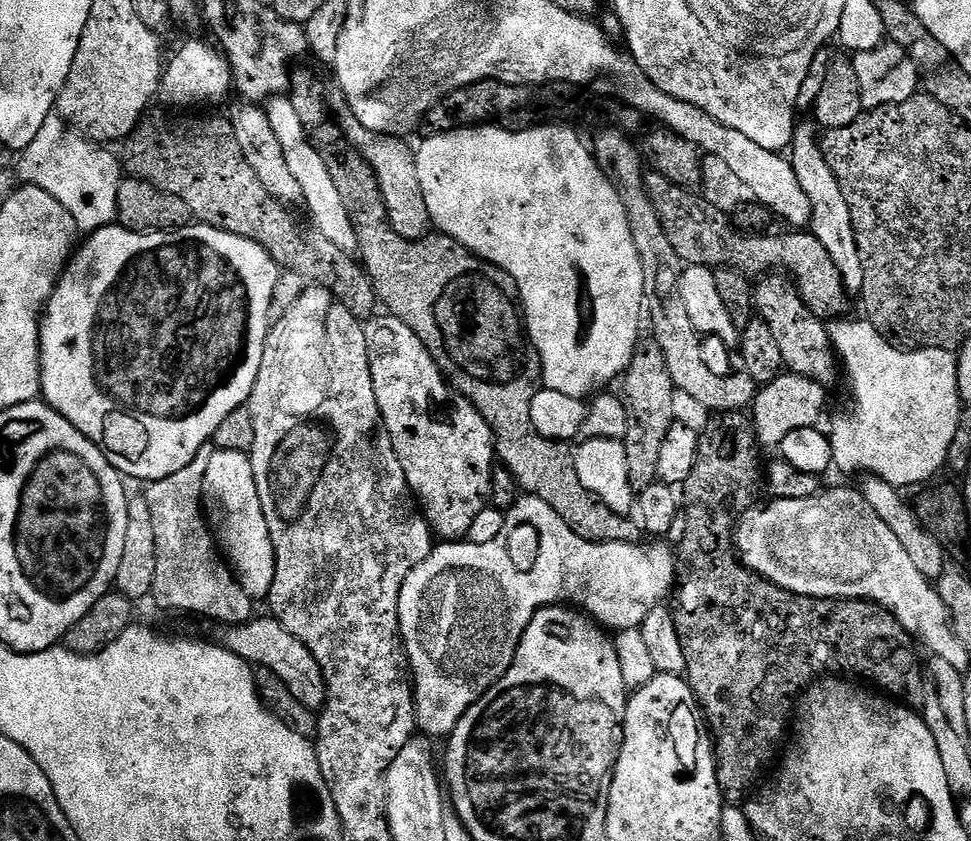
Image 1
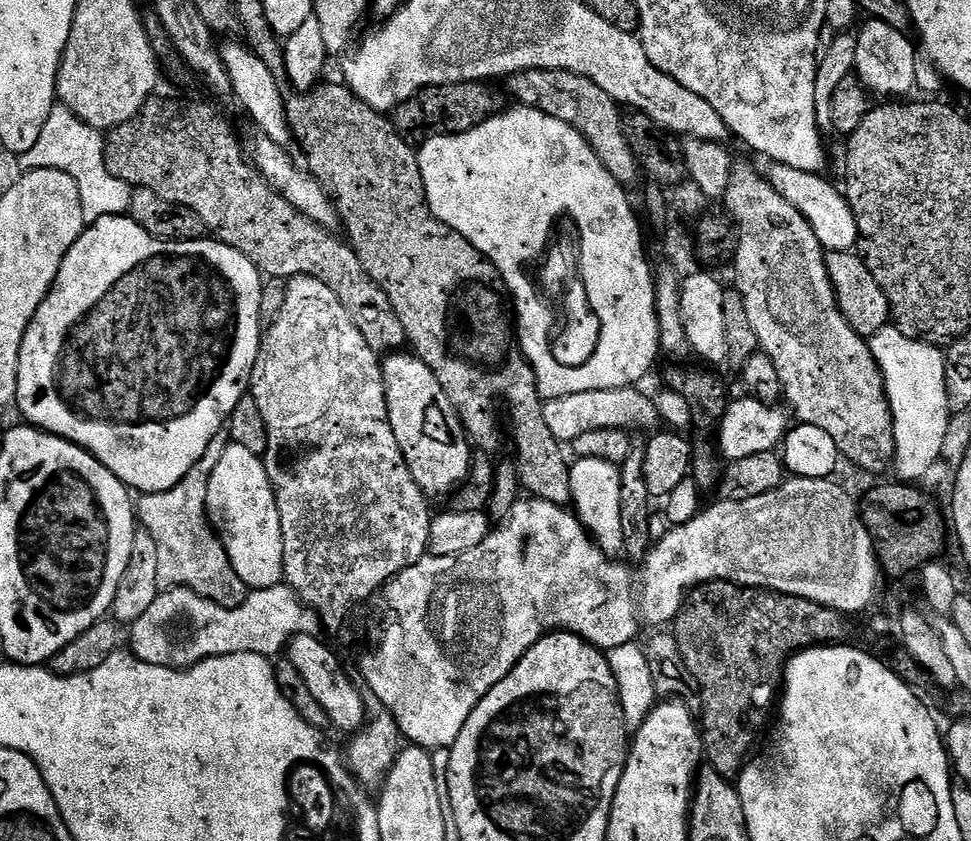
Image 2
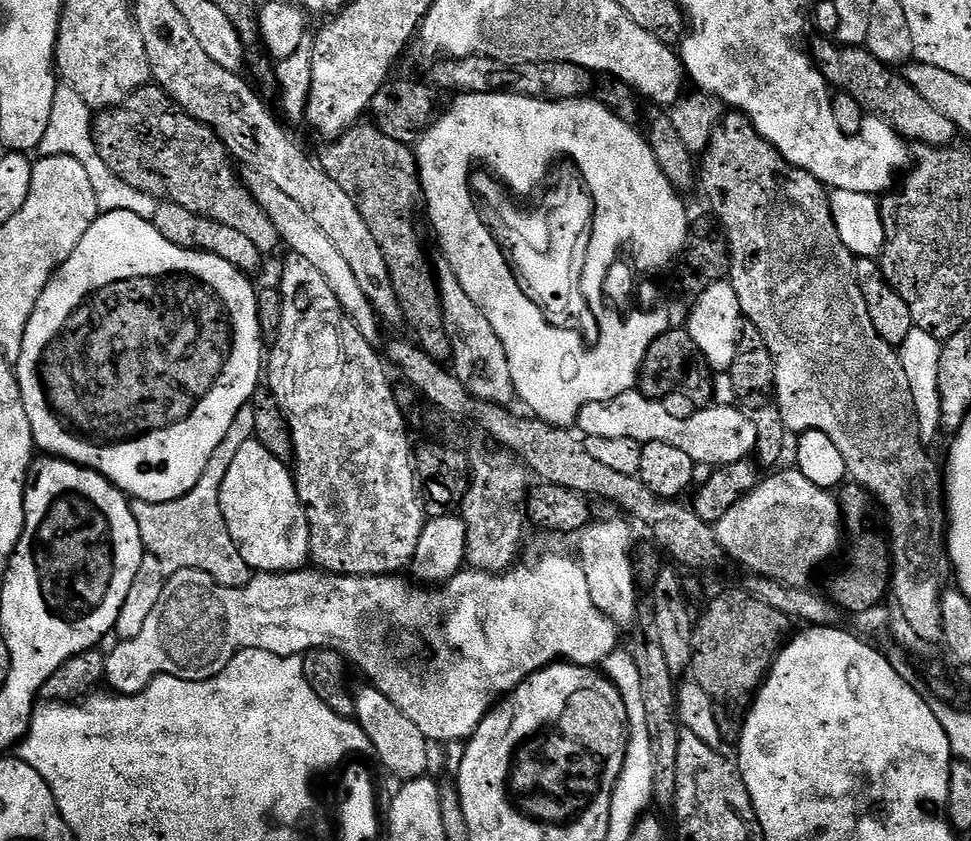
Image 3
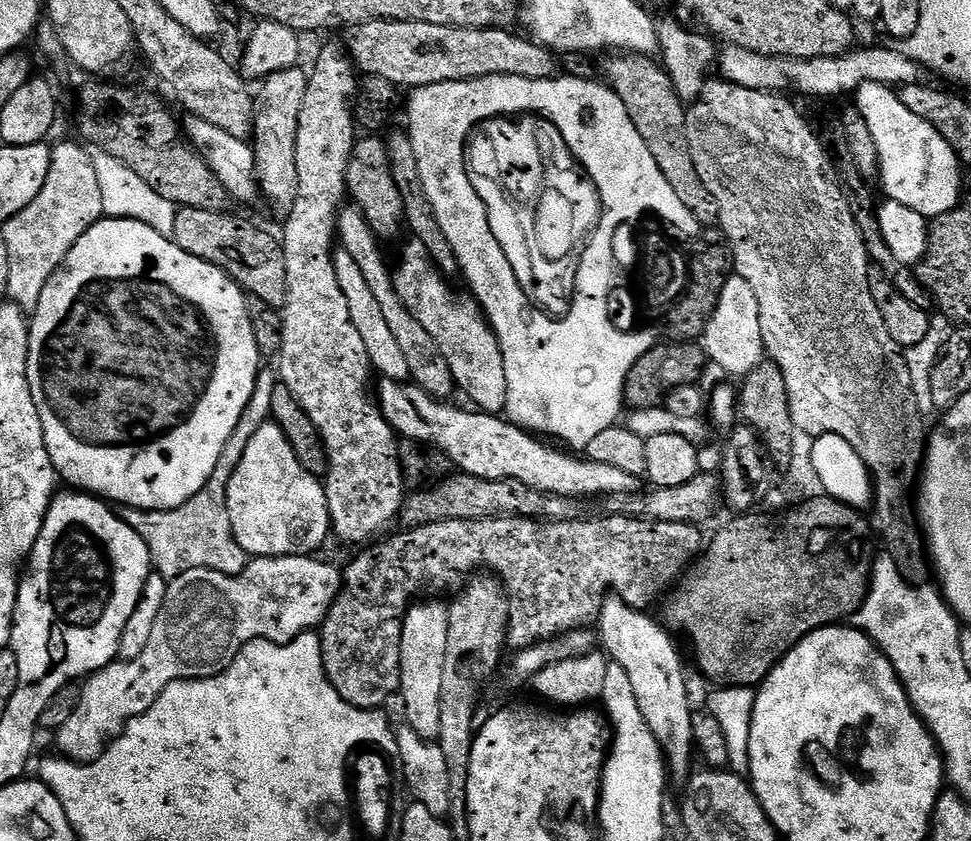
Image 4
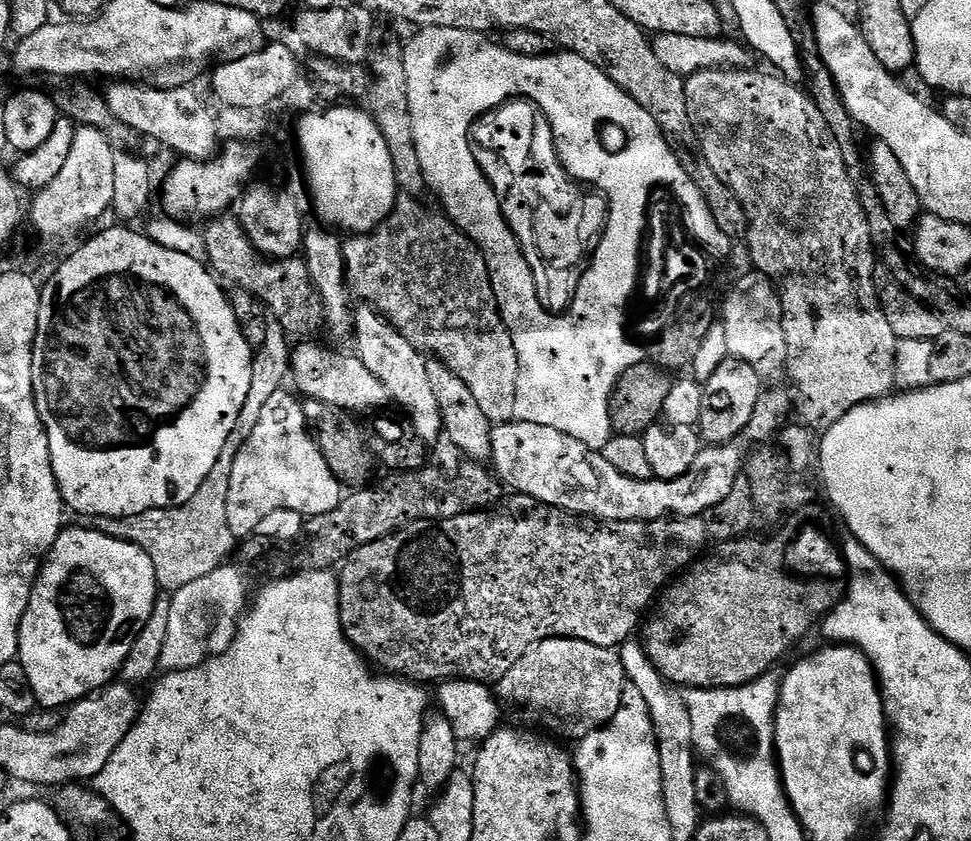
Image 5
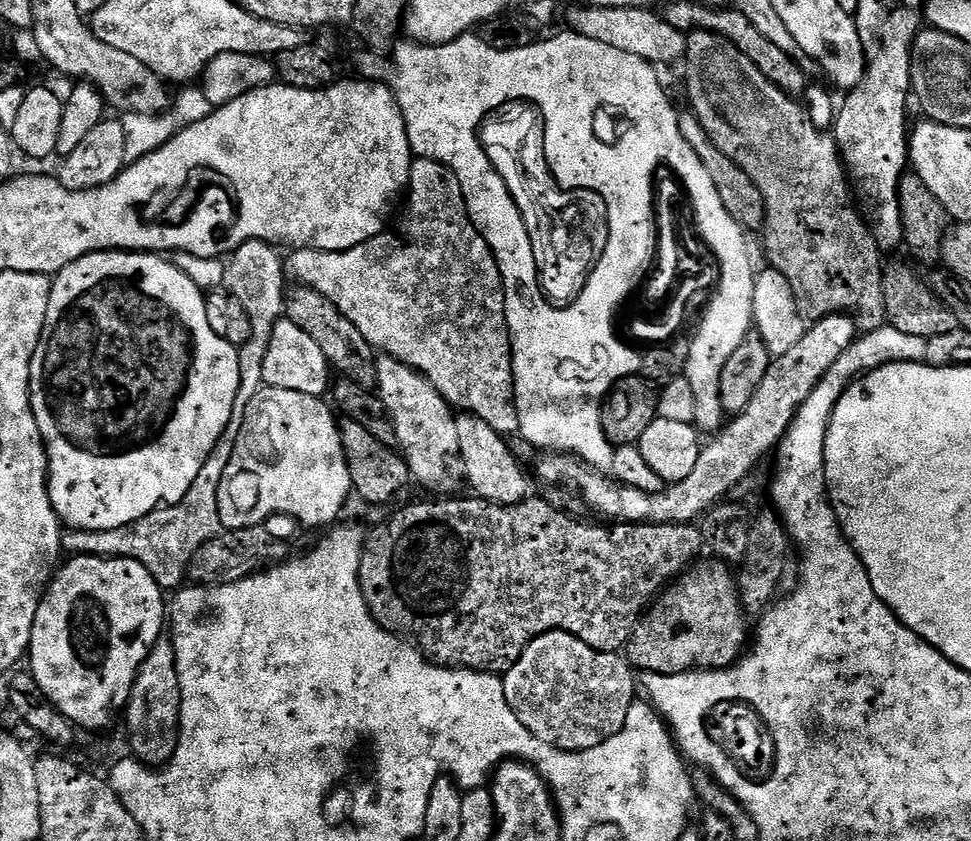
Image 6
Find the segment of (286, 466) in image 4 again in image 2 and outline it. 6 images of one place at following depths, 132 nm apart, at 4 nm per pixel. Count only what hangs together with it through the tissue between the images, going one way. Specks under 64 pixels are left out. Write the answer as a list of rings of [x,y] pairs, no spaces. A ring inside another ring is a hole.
[[[229,443],[210,474],[206,506],[209,522],[223,537],[226,554],[249,590],[272,588],[285,579],[280,515],[261,457],[246,450],[246,446]]]

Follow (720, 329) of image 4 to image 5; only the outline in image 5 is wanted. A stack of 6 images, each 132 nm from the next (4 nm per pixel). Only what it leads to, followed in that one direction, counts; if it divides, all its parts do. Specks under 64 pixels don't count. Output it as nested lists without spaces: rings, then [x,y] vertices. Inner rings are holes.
[[[750,270],[744,275],[731,290],[723,312],[722,304],[722,327],[726,338],[727,350],[733,359],[749,362],[754,367],[755,373],[762,380],[774,377],[787,367],[788,347],[785,340],[784,315],[781,313],[781,300],[775,285],[771,280],[763,276],[761,272]]]

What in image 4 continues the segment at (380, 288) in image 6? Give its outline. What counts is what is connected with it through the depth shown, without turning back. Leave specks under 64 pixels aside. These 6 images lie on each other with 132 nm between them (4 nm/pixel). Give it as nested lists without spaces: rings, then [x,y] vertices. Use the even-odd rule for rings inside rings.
[[[415,238],[400,252],[400,265],[394,268],[392,282],[396,287],[402,306],[418,318],[430,338],[438,342],[438,350],[446,358],[456,379],[457,389],[465,392],[473,400],[479,411],[500,414],[508,406],[508,383],[506,382],[506,362],[494,330],[488,325],[488,318],[480,308],[480,303],[471,294],[455,296],[449,281],[428,254],[422,242]]]

